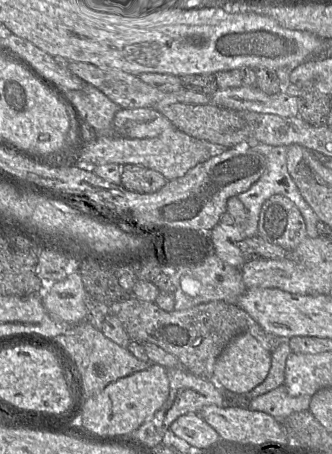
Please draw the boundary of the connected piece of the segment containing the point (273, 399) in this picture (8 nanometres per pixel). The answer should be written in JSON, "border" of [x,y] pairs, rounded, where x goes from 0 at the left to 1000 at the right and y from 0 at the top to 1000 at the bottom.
{"border":[[[852,846],[759,879],[747,901],[798,907],[849,932],[873,912],[928,903],[937,870],[877,872]]]}

